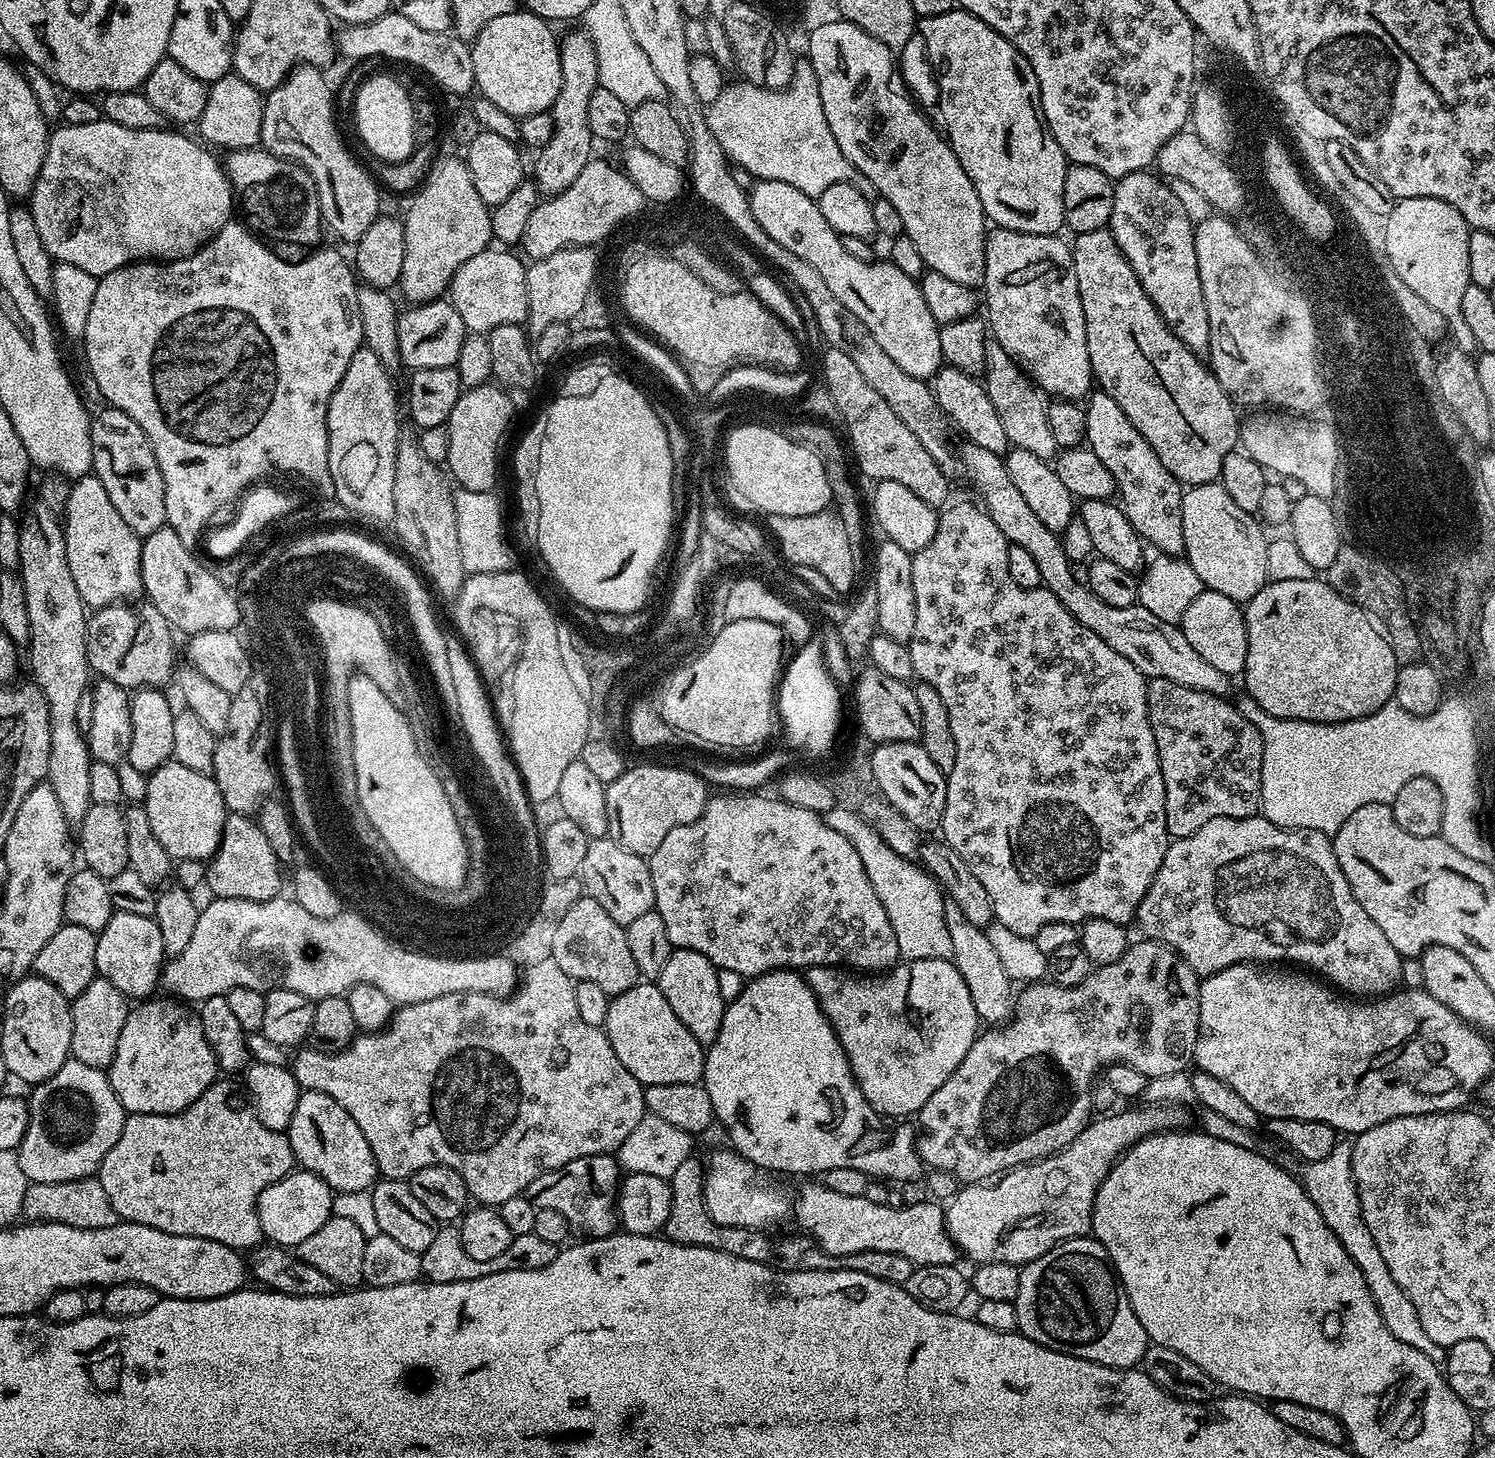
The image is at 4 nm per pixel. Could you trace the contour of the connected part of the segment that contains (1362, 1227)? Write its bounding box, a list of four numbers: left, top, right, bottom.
[1302,1142,1446,1365]

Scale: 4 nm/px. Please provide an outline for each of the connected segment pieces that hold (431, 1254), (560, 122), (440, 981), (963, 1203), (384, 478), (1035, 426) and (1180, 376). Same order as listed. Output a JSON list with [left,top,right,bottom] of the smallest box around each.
[[420,1222,558,1284],[530,30,600,198],[162,895,518,1006],[944,1106,1188,1266],[328,346,402,526],[982,339,1058,461],[1070,228,1242,485]]

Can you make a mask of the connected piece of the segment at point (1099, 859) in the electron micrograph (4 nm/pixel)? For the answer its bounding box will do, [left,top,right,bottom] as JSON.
[907,502,1170,937]

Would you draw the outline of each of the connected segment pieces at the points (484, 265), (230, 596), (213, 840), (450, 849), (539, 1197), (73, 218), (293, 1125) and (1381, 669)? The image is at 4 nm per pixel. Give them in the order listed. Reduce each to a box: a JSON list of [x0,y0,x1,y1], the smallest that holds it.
[[450,246,528,334],[140,526,242,633],[143,758,229,862],[349,674,468,888],[523,1154,622,1238],[30,119,234,277],[286,1091,379,1193],[1243,578,1397,724]]

